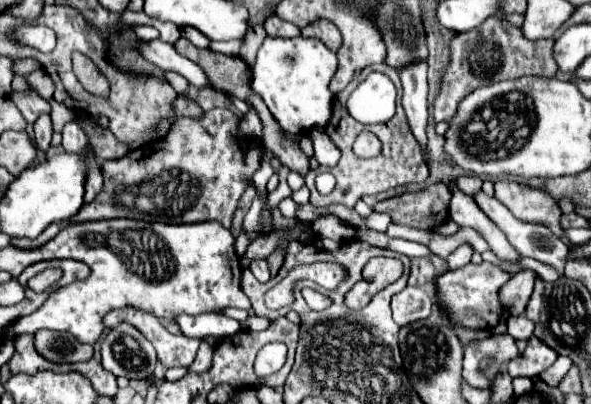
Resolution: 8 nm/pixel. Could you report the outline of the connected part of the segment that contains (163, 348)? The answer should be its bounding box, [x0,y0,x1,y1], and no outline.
[104,307,200,367]

